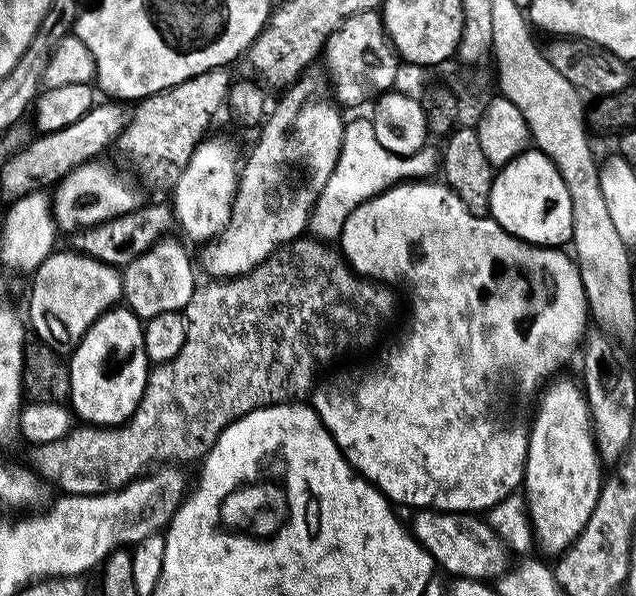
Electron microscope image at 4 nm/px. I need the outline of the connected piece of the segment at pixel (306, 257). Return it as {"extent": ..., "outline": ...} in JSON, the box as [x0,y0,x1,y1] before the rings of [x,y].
{"extent":[29,236,395,494],"outline":[[[300,236],[293,242],[280,246],[268,256],[257,268],[245,272],[236,278],[224,278],[222,280],[207,280],[207,283],[196,285],[192,299],[189,300],[185,317],[187,319],[187,331],[185,332],[185,344],[181,344],[181,352],[173,356],[173,360],[160,362],[150,367],[145,384],[145,392],[137,404],[137,408],[127,417],[126,422],[120,422],[117,426],[93,426],[79,424],[72,428],[63,438],[53,440],[51,443],[41,443],[30,447],[31,459],[29,465],[44,483],[60,486],[63,494],[111,494],[115,490],[121,490],[135,481],[148,468],[156,464],[184,464],[202,459],[204,454],[211,451],[211,445],[221,436],[221,432],[229,424],[233,424],[241,416],[258,410],[260,406],[279,408],[284,404],[295,404],[298,398],[306,399],[312,393],[316,385],[315,373],[319,365],[327,366],[338,354],[346,352],[350,346],[371,346],[379,329],[387,322],[387,317],[395,310],[395,298],[391,295],[392,287],[378,280],[372,280],[364,275],[355,273],[347,259],[343,257],[342,249],[335,250],[330,241],[320,240],[314,236]]]}

